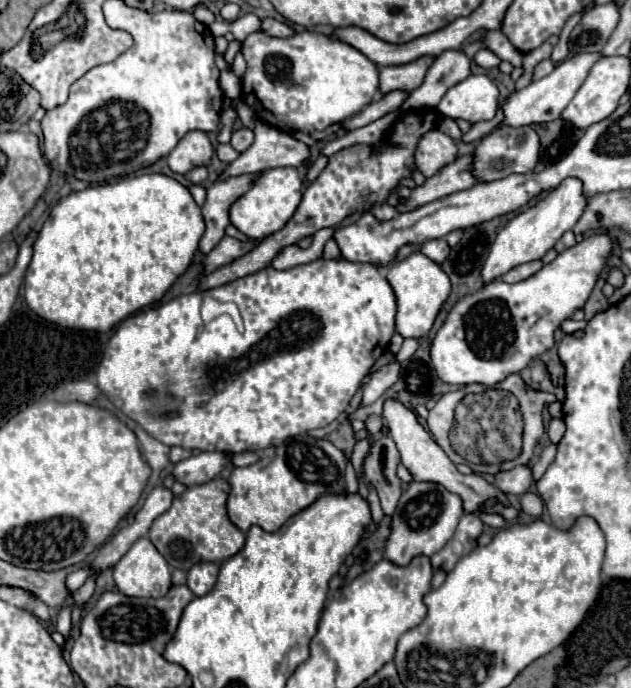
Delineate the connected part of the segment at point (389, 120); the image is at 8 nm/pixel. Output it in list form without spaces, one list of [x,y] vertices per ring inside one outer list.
[[[390,113],[390,115],[386,115],[386,117],[378,119],[378,121],[374,121],[374,123],[366,125],[366,127],[362,127],[362,129],[350,131],[350,133],[346,133],[346,135],[342,135],[342,137],[338,137],[338,139],[326,143],[324,149],[322,149],[320,153],[326,155],[326,157],[330,157],[330,155],[338,153],[340,149],[350,147],[350,145],[356,145],[356,143],[368,143],[368,145],[374,145],[374,143],[378,143],[378,141],[390,131],[394,119],[396,119],[396,113]]]

